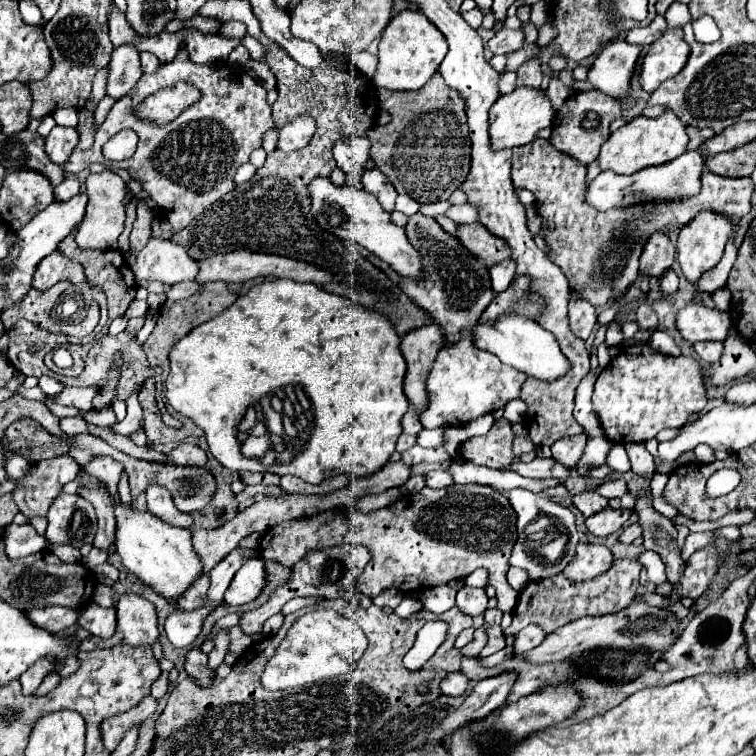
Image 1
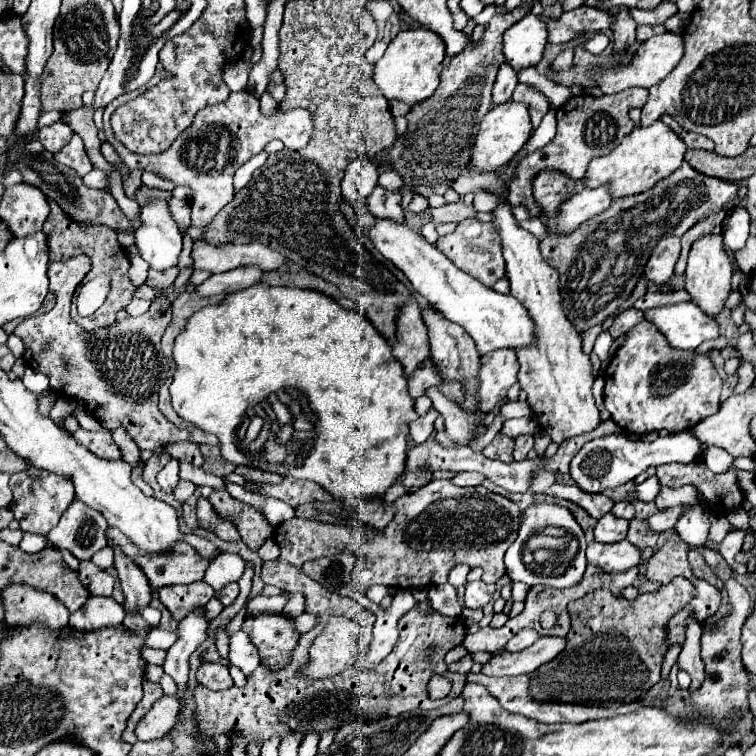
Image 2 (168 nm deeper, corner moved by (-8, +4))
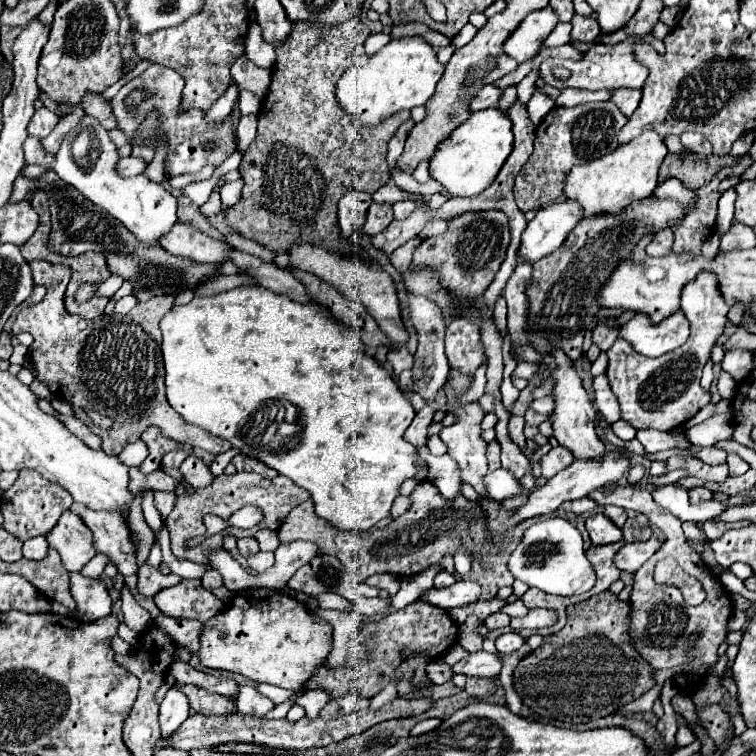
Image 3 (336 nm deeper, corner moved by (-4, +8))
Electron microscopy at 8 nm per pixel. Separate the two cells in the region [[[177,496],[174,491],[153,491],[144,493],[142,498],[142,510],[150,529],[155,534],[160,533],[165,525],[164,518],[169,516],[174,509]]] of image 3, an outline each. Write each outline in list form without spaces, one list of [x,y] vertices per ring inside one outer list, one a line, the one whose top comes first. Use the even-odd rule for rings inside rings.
[[[153,491],[154,503],[156,509],[159,510],[161,517],[165,518],[169,516],[172,509],[174,509],[177,496],[174,491]]]
[[[144,493],[141,506],[146,520],[145,522],[147,522],[148,526],[155,534],[160,533],[162,527],[165,525],[165,521],[164,518],[161,517],[159,510],[156,509],[154,495],[151,493]]]

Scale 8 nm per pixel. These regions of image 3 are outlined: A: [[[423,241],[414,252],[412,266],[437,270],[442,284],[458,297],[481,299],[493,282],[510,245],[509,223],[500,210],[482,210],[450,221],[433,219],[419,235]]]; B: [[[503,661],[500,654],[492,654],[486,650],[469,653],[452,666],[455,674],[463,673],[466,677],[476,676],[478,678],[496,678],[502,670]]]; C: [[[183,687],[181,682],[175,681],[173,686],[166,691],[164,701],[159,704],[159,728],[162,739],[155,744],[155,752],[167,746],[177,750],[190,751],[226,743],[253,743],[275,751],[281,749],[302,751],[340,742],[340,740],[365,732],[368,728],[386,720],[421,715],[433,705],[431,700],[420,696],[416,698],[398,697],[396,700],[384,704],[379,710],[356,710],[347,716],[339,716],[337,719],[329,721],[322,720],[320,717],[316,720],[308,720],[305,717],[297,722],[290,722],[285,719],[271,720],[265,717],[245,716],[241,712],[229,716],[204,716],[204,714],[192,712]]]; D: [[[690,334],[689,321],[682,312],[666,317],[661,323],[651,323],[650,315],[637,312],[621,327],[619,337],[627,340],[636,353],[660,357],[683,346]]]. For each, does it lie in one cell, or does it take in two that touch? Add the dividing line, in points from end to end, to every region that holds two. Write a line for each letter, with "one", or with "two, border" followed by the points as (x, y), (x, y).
A: two, border (448, 221), (443, 233), (423, 239)
B: one
C: two, border (192, 712), (171, 734), (166, 738), (162, 738)
D: one

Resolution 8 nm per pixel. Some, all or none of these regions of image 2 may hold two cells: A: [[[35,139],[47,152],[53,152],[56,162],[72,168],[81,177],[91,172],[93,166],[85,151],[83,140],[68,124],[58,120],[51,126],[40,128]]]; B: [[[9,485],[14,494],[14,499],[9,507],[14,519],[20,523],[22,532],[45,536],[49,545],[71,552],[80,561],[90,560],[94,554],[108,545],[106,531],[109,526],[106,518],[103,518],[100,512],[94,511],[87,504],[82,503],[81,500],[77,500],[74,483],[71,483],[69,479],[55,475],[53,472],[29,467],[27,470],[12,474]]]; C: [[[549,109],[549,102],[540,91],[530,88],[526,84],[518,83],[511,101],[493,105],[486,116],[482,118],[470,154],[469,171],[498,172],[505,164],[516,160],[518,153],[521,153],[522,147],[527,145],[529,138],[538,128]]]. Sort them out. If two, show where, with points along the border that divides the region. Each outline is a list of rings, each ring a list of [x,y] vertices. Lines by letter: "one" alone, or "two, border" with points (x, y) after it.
A: two, border (74, 133), (64, 146), (53, 153)
B: two, border (76, 498), (61, 514), (57, 523), (46, 536)
C: two, border (511, 101), (520, 102), (526, 107), (530, 121), (529, 132), (531, 134)

